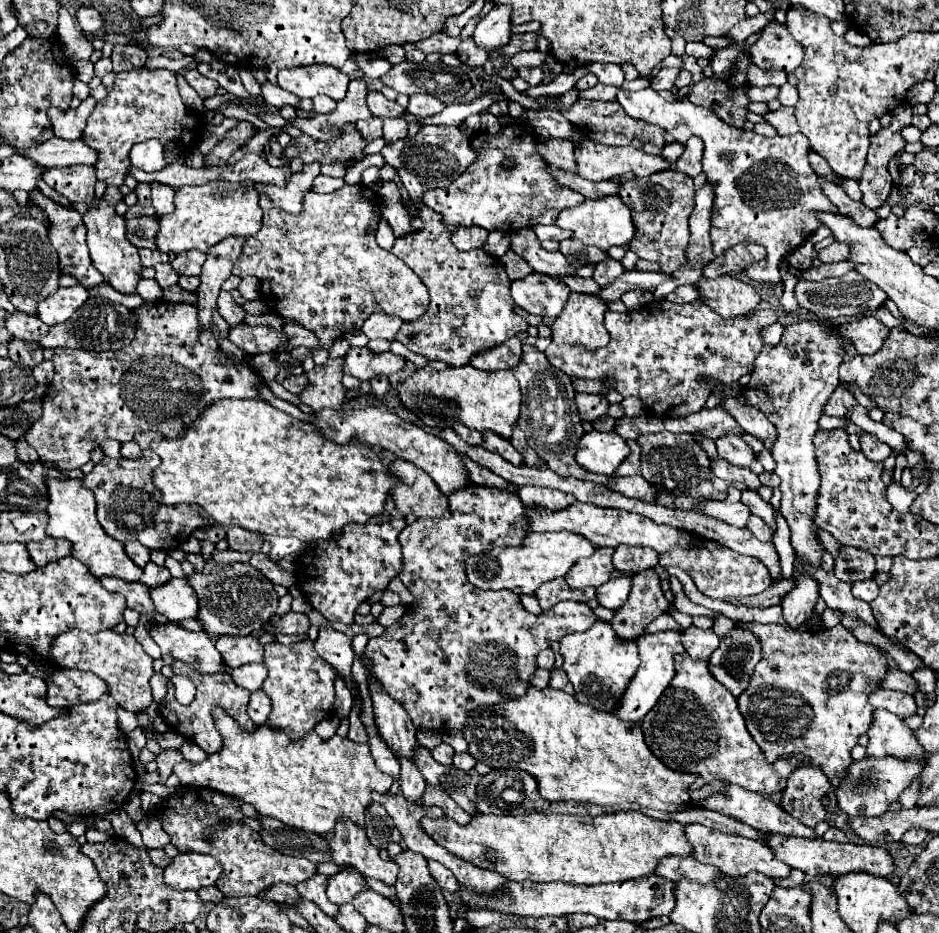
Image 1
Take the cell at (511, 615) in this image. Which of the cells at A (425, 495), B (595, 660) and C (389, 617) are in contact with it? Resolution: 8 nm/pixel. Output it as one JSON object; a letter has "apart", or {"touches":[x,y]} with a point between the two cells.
{"A":{"touches":[437,518]},"B":{"touches":[580,632]},"C":{"touches":[397,620]}}

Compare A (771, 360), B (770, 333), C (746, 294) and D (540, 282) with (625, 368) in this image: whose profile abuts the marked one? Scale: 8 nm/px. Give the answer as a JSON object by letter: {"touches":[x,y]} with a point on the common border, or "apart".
{"A":{"touches":[756,358]},"B":{"touches":[763,328]},"C":{"touches":[723,316]},"D":"apart"}

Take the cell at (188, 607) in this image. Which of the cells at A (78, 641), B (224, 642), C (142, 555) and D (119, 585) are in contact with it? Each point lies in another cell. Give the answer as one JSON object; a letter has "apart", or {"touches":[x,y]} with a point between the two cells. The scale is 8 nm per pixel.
{"A":"apart","B":"apart","C":"apart","D":{"touches":[152,600]}}

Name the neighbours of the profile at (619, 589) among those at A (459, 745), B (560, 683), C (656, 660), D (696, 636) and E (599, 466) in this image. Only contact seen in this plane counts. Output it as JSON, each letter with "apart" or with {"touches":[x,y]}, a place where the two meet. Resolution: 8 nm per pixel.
{"A":"apart","B":"apart","C":"apart","D":"apart","E":"apart"}

